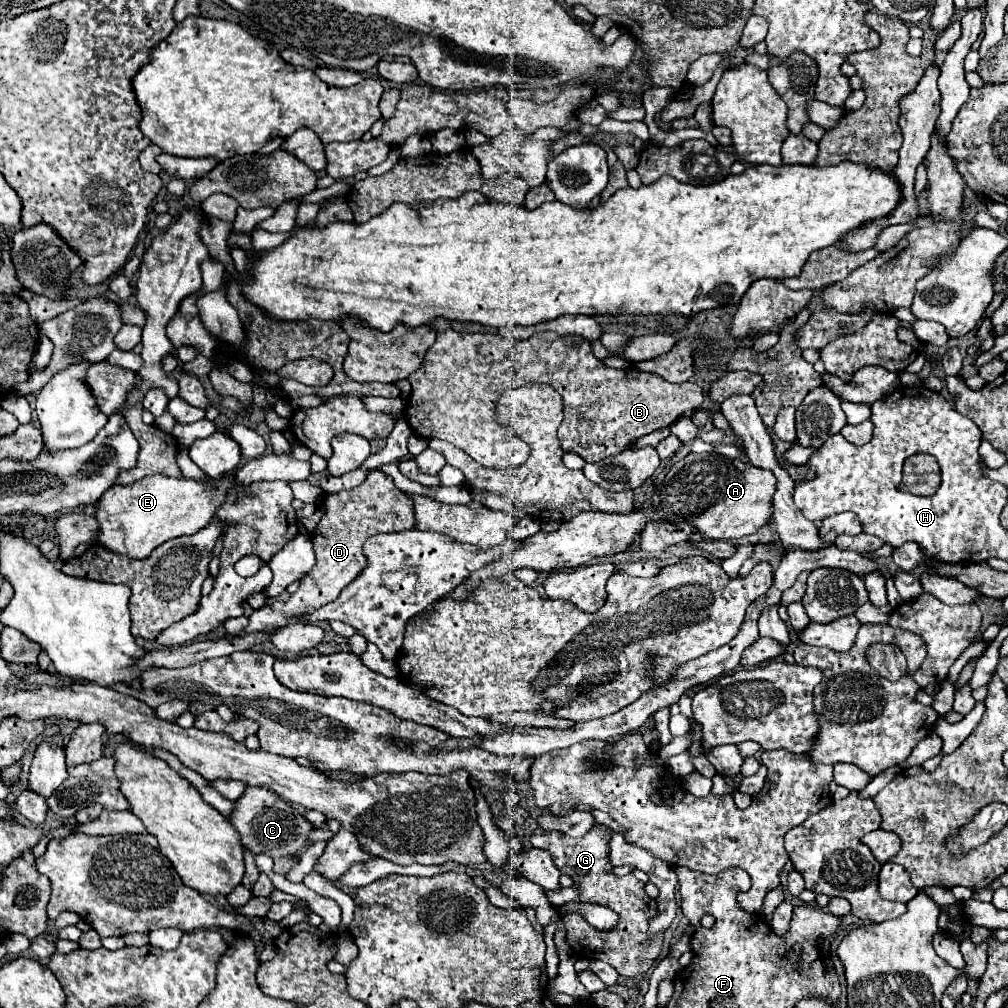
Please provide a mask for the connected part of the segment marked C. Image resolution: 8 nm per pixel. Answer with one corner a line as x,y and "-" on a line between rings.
246,788
244,796
236,800
236,808
232,812
230,822
238,828
242,836
242,844
250,848
254,854
268,854
272,858
282,858
286,854
298,852
306,844
306,836
312,830
312,824
294,810
292,804
274,796
270,788

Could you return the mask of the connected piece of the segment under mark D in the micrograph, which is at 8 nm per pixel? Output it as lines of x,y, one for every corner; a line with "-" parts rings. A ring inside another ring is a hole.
372,470
364,484
360,484
358,488
352,488
348,492
326,494
322,500
322,508
326,512
318,522
316,530
310,534
316,552
316,566
302,578
300,588
286,602
272,602
262,606
260,610
254,610
254,614
248,618
250,624
238,636
264,632
266,628
278,630
282,626
298,622
300,618
310,616
314,610
336,600
340,592
354,580
354,576
362,572
362,568
366,566
362,544
370,536
378,532
400,532
414,528
412,500
394,486
394,480
388,474
380,470

